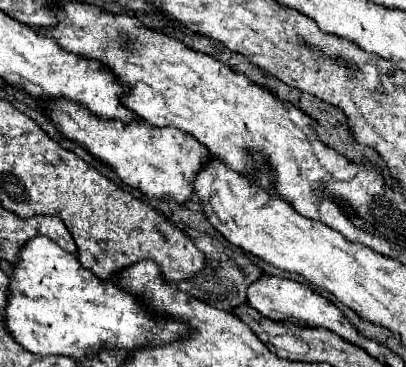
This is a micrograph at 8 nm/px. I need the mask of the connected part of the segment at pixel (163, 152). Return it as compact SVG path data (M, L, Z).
M54 100L48 102L46 108L66 138L112 166L128 186L140 188L148 198L160 198L176 206L184 206L192 198L196 176L210 158L210 152L190 134L172 126L152 128L144 122L122 124L118 120L98 120L84 106L70 100Z

